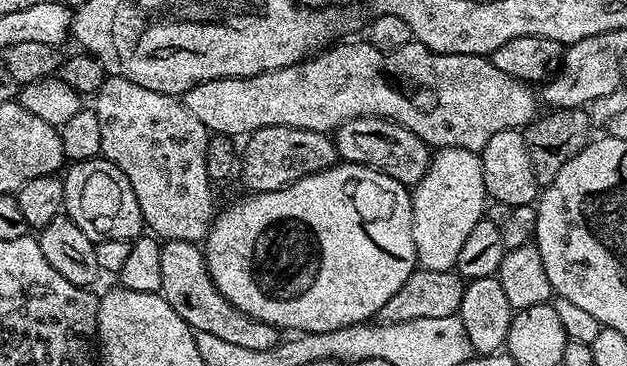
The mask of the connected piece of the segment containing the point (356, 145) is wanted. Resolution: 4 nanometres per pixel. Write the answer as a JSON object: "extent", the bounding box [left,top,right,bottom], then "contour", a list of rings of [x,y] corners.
{"extent":[334,115,430,189],"contour":[[[373,115],[351,119],[337,127],[334,132],[336,154],[343,162],[361,163],[373,167],[376,171],[394,177],[394,181],[403,183],[412,189],[423,179],[430,160],[430,148],[410,129],[390,119],[379,119]]]}

